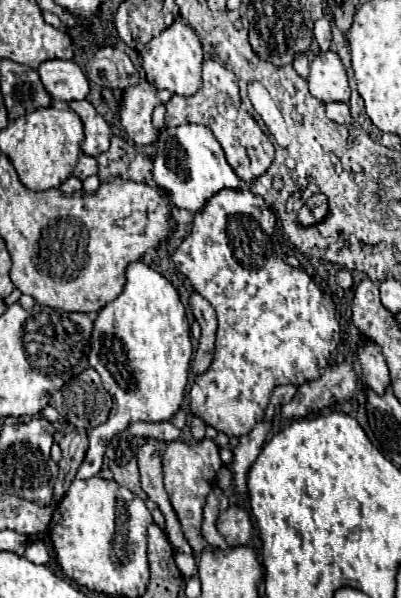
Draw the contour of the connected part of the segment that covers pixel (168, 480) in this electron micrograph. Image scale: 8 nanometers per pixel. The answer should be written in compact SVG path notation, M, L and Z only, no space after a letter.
M200 439L194 445L188 445L184 441L172 441L172 443L168 443L168 447L162 455L162 463L164 463L164 487L170 497L172 507L176 511L176 517L182 525L184 537L190 543L190 547L194 549L194 553L200 553L208 545L200 533L202 509L206 503L206 495L210 493L210 489L214 485L216 471L222 467L218 445L214 443L214 439Z

